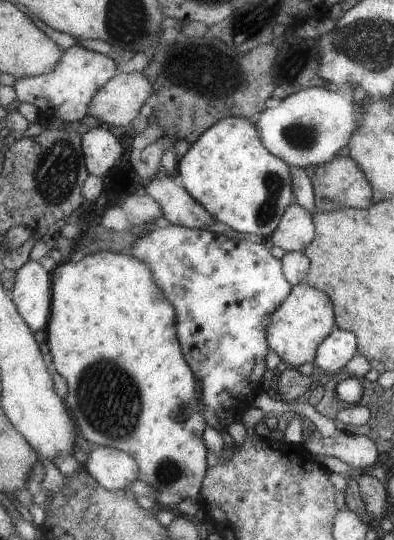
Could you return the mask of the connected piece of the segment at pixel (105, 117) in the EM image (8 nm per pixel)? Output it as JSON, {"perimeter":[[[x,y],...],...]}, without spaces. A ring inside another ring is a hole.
{"perimeter":[[[136,71],[134,73],[120,72],[97,92],[90,104],[88,114],[101,121],[102,126],[122,131],[129,128],[129,122],[139,114],[143,102],[151,96],[151,92],[153,92],[153,88],[143,74],[137,74]]]}

